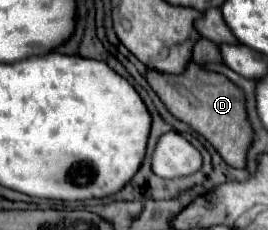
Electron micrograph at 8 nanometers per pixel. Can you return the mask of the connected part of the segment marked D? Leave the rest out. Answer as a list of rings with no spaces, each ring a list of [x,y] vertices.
[[[189,61],[185,71],[179,75],[161,73],[157,69],[149,69],[145,75],[151,89],[159,95],[163,105],[175,115],[179,121],[193,127],[199,135],[203,135],[223,157],[223,161],[231,167],[245,165],[245,153],[251,145],[251,125],[247,123],[245,113],[245,97],[237,85],[233,85],[225,75],[205,71],[195,61]]]

